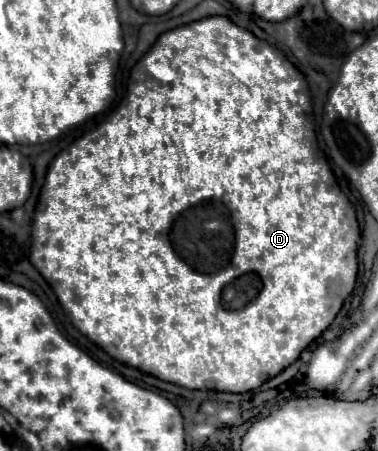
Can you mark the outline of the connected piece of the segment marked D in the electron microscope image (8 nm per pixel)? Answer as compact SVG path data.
M208 16L196 22L190 22L186 26L174 28L164 32L156 44L150 48L150 52L146 54L146 60L142 58L130 72L130 80L128 80L128 94L122 100L122 104L102 122L98 124L94 130L84 133L78 140L74 141L66 150L62 150L54 162L48 168L46 174L46 182L44 182L44 194L38 200L38 210L34 212L34 220L32 220L32 250L30 250L30 262L38 268L38 272L46 278L46 282L54 288L66 316L70 318L70 322L84 334L88 336L94 344L98 344L102 350L106 350L114 360L124 362L128 366L140 368L142 372L148 372L164 382L170 384L178 384L190 390L218 390L218 392L248 392L248 390L256 390L260 384L264 384L266 380L274 378L276 374L280 374L284 368L288 368L292 362L298 360L300 352L312 342L316 340L328 326L330 322L336 318L336 314L342 308L342 302L348 298L348 294L354 288L356 282L356 272L358 272L358 238L360 238L360 226L356 220L356 212L352 208L352 204L348 202L348 198L340 192L338 184L335 180L332 170L328 168L324 156L320 154L322 150L318 148L316 139L313 117L312 104L310 103L310 92L306 90L307 83L303 74L275 47L256 38L250 30L240 28L238 24L234 24L230 18L226 16Z

